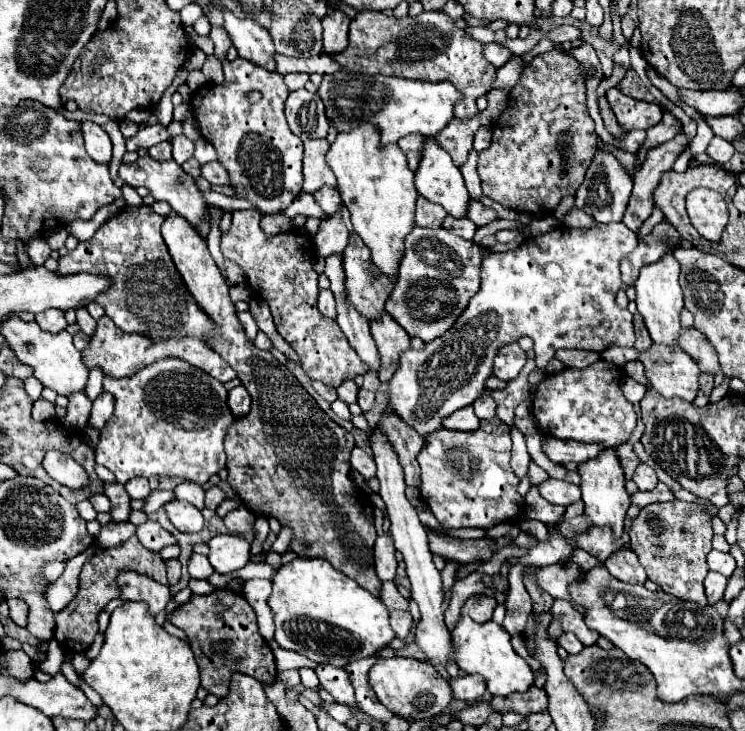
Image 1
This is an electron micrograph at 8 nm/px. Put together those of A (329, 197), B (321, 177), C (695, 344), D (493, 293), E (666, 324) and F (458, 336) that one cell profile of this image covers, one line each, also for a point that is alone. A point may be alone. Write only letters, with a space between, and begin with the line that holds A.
A
B
C
D F
E

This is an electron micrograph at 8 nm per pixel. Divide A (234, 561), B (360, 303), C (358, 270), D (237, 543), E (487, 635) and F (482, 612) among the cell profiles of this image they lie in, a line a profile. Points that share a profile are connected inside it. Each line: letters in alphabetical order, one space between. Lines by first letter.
A D
B C
E
F

